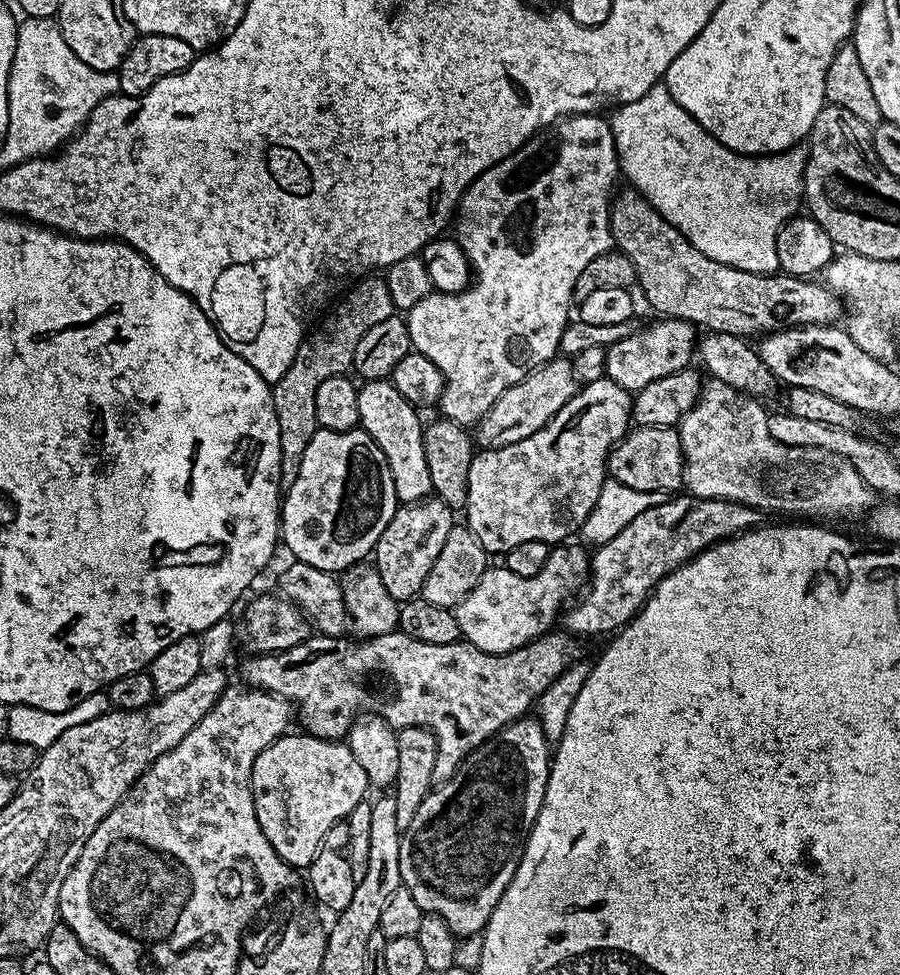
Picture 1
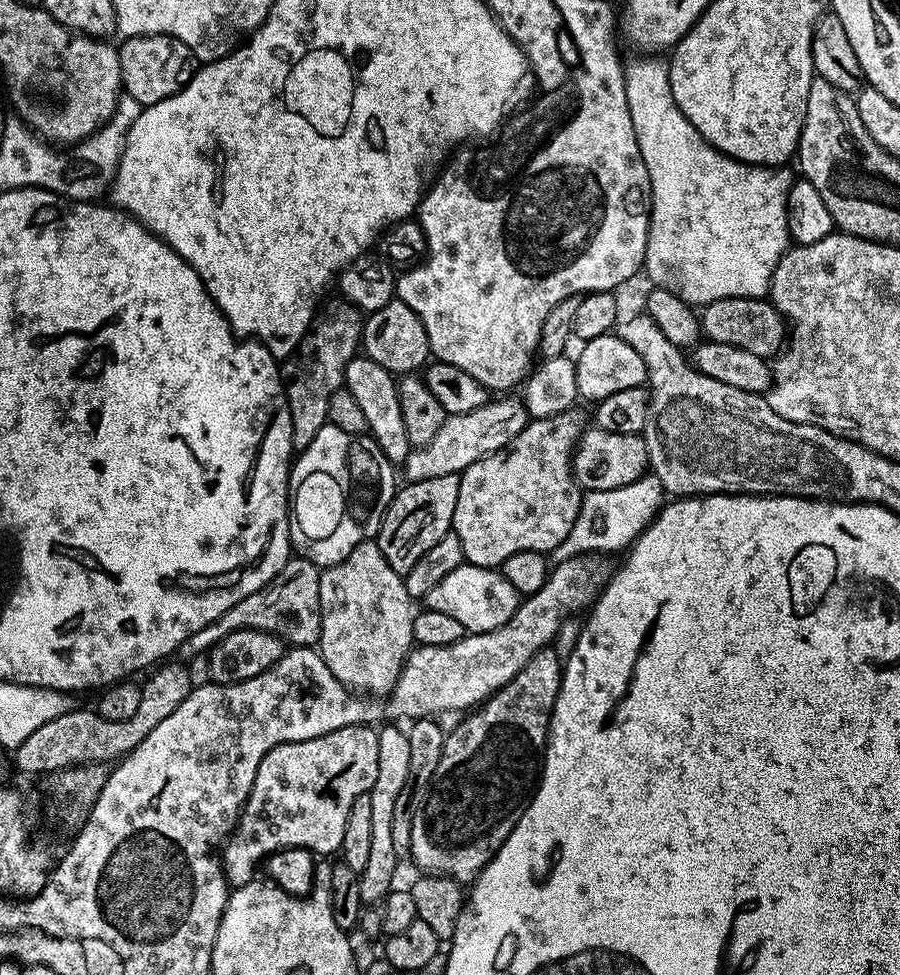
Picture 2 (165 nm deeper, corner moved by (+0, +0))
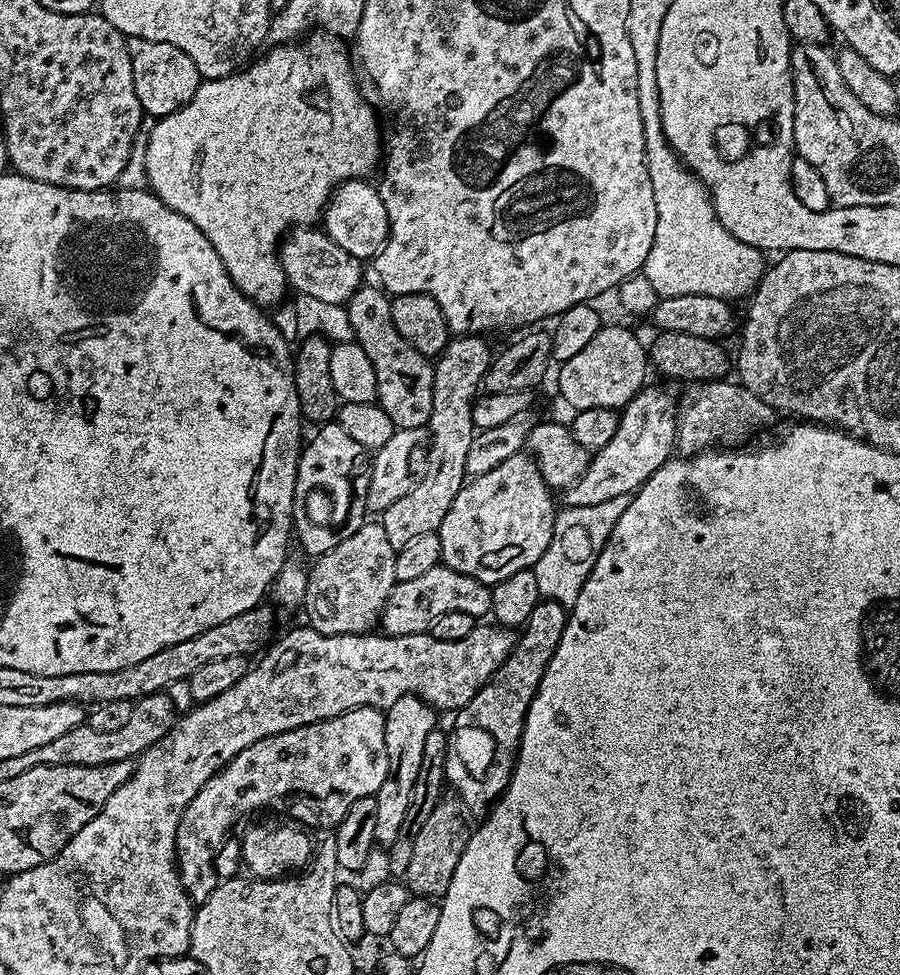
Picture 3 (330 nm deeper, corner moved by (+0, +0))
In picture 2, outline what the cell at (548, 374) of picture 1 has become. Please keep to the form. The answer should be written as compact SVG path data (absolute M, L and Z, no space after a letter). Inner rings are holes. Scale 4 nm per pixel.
M492 398L478 410L448 416L442 430L438 430L438 434L434 434L426 446L413 448L404 459L402 472L408 475L407 479L425 480L465 472L474 462L509 444L528 425L530 417L524 408L523 399L504 399L508 398Z

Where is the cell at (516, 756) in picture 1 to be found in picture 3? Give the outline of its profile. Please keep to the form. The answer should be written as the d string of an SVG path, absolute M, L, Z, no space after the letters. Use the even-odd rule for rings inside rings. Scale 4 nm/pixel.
M542 598L538 606L534 606L530 618L526 618L506 662L498 666L488 684L470 698L467 706L455 713L456 729L451 729L448 737L444 779L456 799L476 818L483 817L508 788L516 768L516 756L520 753L520 739L530 702L542 682L546 666L550 666L550 658L554 658L554 650L558 650L568 614L569 609L558 601Z

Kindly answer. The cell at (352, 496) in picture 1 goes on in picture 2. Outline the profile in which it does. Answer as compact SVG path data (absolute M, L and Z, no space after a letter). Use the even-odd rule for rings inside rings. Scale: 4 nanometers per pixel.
M326 423L322 430L306 446L304 452L295 457L290 468L288 487L290 489L290 519L288 534L290 544L296 548L303 559L314 562L321 569L334 566L354 550L354 546L375 541L380 533L380 523L390 506L393 496L398 491L396 484L397 469L382 454L371 435L355 436L346 434L346 430L338 430L338 426Z

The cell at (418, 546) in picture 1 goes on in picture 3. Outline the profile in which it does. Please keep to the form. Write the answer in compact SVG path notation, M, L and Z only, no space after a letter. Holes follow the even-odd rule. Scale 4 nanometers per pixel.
M483 335L456 336L449 339L442 355L435 361L434 410L426 425L431 440L430 456L434 463L420 479L418 486L410 490L410 494L398 498L394 506L382 513L386 538L390 538L392 548L399 550L413 538L439 532L442 518L446 518L446 510L450 510L454 498L458 498L458 490L465 486L468 476L466 456L474 435L472 401L481 391L494 355L493 349L488 349L484 340L487 339Z

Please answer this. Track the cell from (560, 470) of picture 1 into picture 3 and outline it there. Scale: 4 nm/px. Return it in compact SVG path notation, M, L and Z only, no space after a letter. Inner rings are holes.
M524 450L499 462L494 470L471 477L464 488L458 490L458 498L454 498L450 510L446 510L446 518L440 523L443 567L458 570L458 574L466 574L489 586L502 582L502 578L510 578L510 574L518 574L518 570L533 569L550 546L558 513L552 496L553 489L542 478L536 460Z

